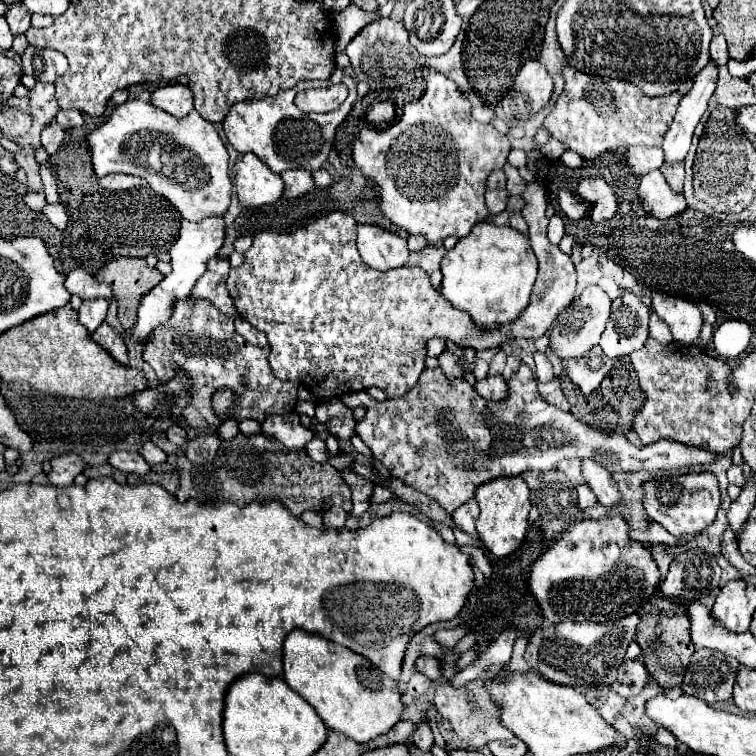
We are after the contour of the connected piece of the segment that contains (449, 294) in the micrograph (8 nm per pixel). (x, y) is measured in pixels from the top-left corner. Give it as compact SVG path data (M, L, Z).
M484 221L484 223L476 223L472 231L466 237L458 239L456 247L444 255L442 259L444 279L442 279L440 293L454 307L468 311L480 327L494 327L498 323L510 323L528 305L532 285L536 281L536 271L538 271L538 261L526 233L520 233L508 225L494 225Z

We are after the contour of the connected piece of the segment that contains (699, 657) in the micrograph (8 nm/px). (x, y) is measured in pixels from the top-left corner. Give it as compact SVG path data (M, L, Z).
M698 647L690 657L688 671L684 673L682 693L700 697L708 705L728 701L736 681L738 665L716 665L716 651Z

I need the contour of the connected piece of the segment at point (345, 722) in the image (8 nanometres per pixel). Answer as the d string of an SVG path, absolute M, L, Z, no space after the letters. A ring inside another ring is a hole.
M298 629L292 631L284 641L284 681L316 709L316 713L322 717L322 721L326 723L328 729L340 731L346 737L360 741L360 743L386 735L400 721L402 711L404 711L404 705L400 701L402 695L398 691L394 691L394 685L392 685L394 681L388 679L388 683L386 683L386 675L380 669L372 667L372 663L368 659L350 651L348 647L334 645L324 637L304 633Z

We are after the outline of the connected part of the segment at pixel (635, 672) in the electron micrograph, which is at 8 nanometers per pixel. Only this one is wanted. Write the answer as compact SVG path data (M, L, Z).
M640 659L636 661L626 661L620 665L618 669L618 679L616 683L610 687L610 691L622 695L622 697L632 697L638 695L644 685L648 683L648 671L644 667L644 663Z

